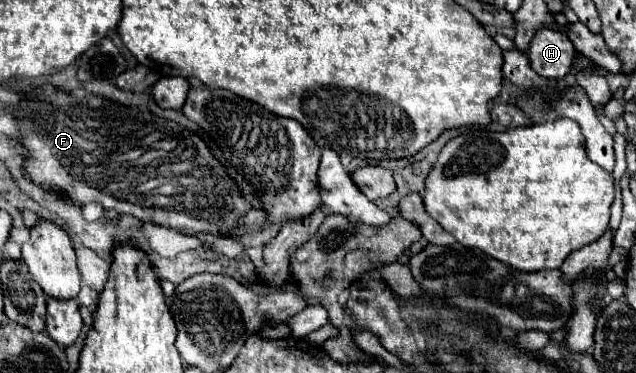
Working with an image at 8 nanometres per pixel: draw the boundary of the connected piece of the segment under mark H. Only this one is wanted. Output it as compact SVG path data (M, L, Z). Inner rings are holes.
M540 28L528 50L532 70L548 80L562 80L570 74L574 54L576 50L572 48L572 42L562 32L550 28Z

